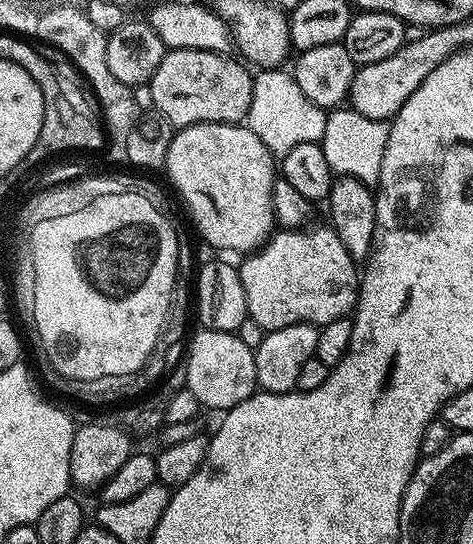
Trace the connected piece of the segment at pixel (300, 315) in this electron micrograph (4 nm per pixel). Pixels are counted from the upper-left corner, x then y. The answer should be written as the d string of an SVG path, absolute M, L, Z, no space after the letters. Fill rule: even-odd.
M331 228L300 234L297 230L285 230L282 234L276 233L257 253L244 259L245 263L240 263L239 273L241 282L245 285L245 299L247 300L247 316L259 324L259 328L265 331L279 330L281 328L291 328L292 325L316 326L318 328L331 324L331 320L339 320L354 313L357 304L357 292L359 289L359 266L355 259L347 252L347 248L339 240L337 233Z

